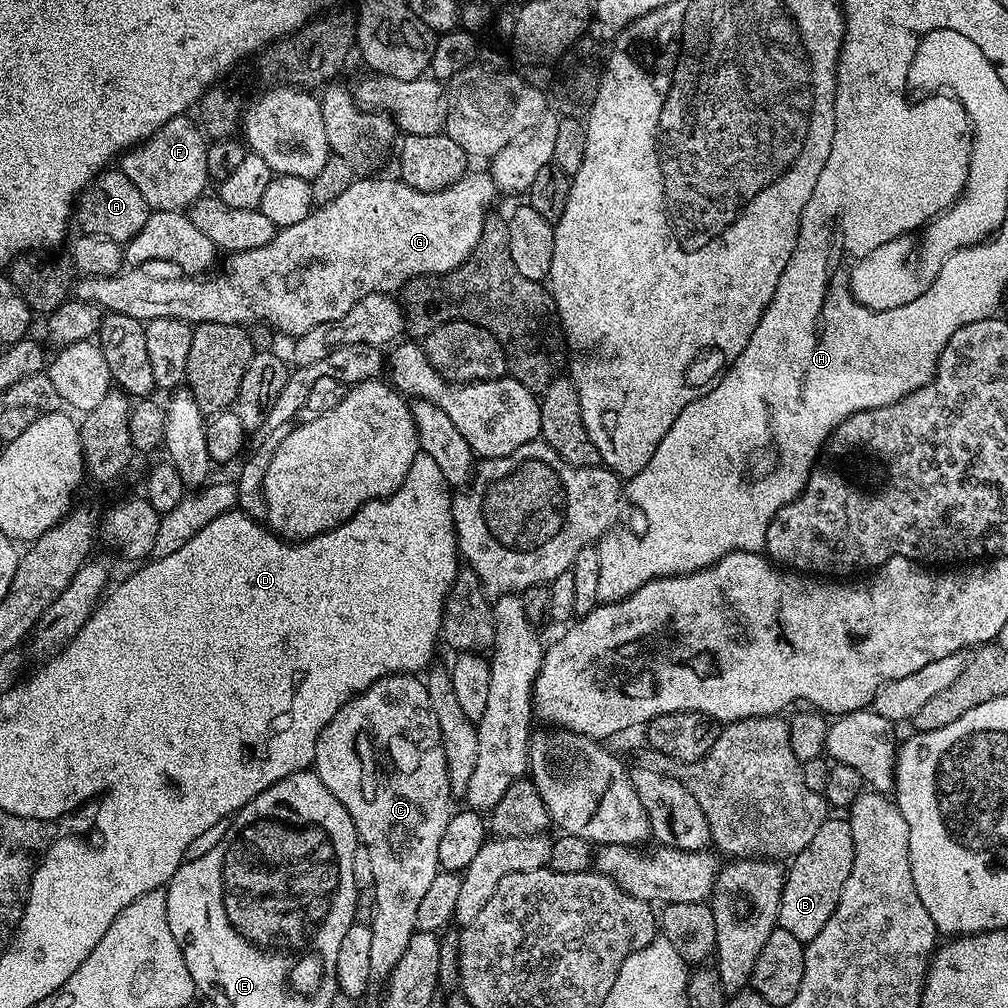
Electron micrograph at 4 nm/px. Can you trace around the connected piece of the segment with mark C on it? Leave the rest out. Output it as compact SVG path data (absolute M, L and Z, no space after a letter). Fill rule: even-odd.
M416 674L383 676L365 692L347 700L342 710L334 714L318 748L322 758L314 764L316 777L346 806L359 843L370 850L370 862L374 866L372 888L377 888L380 880L420 880L424 884L424 868L440 868L438 842L454 811L450 778L446 774L446 750L442 746L438 718L434 718L428 701L427 683ZM360 743L364 743L364 756L348 756L348 751L359 750Z

